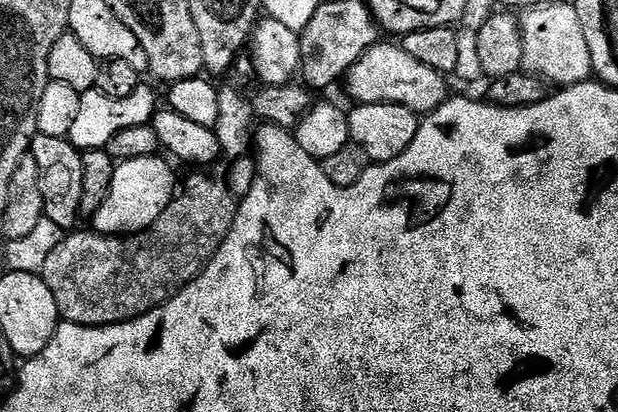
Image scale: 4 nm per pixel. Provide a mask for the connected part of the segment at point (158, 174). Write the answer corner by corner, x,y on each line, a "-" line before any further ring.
161,156
127,160
116,163
116,170
110,180
110,190
91,217
92,229
99,234
115,234
132,236
149,229
159,216
171,204
179,189
179,178
173,175
173,170
161,159

